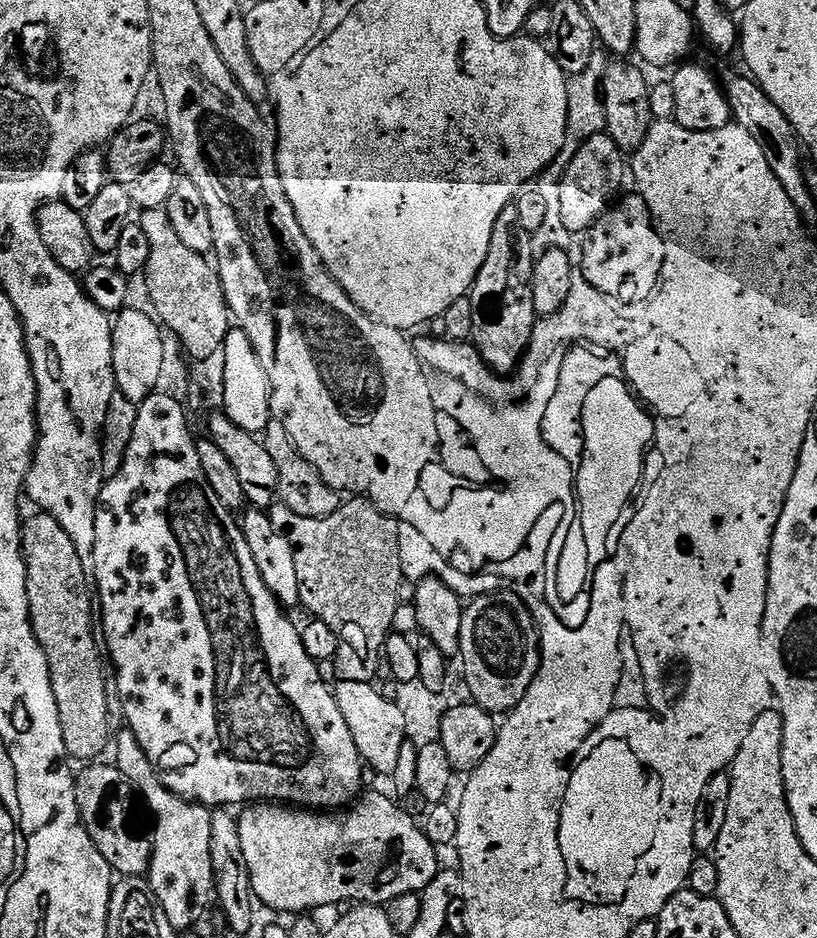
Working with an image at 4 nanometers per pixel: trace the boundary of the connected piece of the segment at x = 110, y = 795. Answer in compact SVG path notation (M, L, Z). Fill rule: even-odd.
M92 762L87 765L88 768L84 773L76 776L76 797L78 798L78 806L80 807L80 816L84 820L88 832L92 835L92 841L98 846L98 850L102 854L102 858L106 858L106 862L112 868L113 873L122 875L124 878L132 878L128 876L141 876L148 872L151 866L152 842L151 839L139 836L132 829L132 795L134 789L132 784L114 767L111 763L100 764L104 762Z

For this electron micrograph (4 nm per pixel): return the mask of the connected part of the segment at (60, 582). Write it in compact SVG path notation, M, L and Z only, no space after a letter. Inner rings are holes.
M47 514L38 515L40 516L32 516L28 521L23 521L22 524L24 559L28 562L28 601L30 602L32 614L32 629L48 659L48 669L50 670L50 678L52 679L52 689L54 690L54 696L58 702L60 721L64 723L64 741L68 747L68 756L72 758L77 756L78 759L84 760L83 762L92 762L97 758L103 757L100 755L103 754L104 747L106 747L107 744L109 747L110 744L110 736L108 740L108 688L110 692L110 680L108 676L104 678L100 676L99 660L96 658L95 648L93 648L92 645L91 632L97 628L97 625L94 623L94 620L92 620L92 612L94 616L94 592L90 587L90 572L86 567L85 557L82 555L82 552L76 548L76 545L71 540L70 535L67 534L66 530L63 529L63 526L61 526L53 516Z

